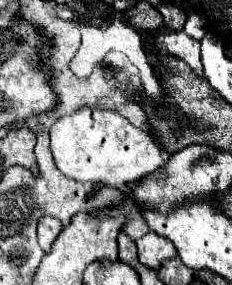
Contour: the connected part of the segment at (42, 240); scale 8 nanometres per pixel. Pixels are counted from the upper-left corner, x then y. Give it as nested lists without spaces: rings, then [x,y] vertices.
[[[41,217],[39,219],[39,227],[37,227],[37,235],[39,235],[39,245],[45,253],[51,251],[53,241],[57,239],[57,235],[63,231],[63,225],[55,219],[55,217]]]

